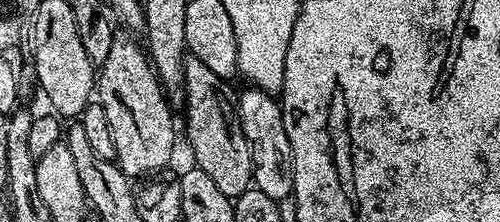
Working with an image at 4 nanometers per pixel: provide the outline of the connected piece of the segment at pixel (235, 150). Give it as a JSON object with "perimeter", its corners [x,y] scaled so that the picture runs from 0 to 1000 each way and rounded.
{"perimeter":[[[376,243],[366,284],[366,419],[374,482],[374,626],[382,640],[388,748],[408,770],[434,829],[450,887],[468,901],[506,824],[502,658],[478,559],[474,410],[452,356],[434,347],[394,257]]]}

